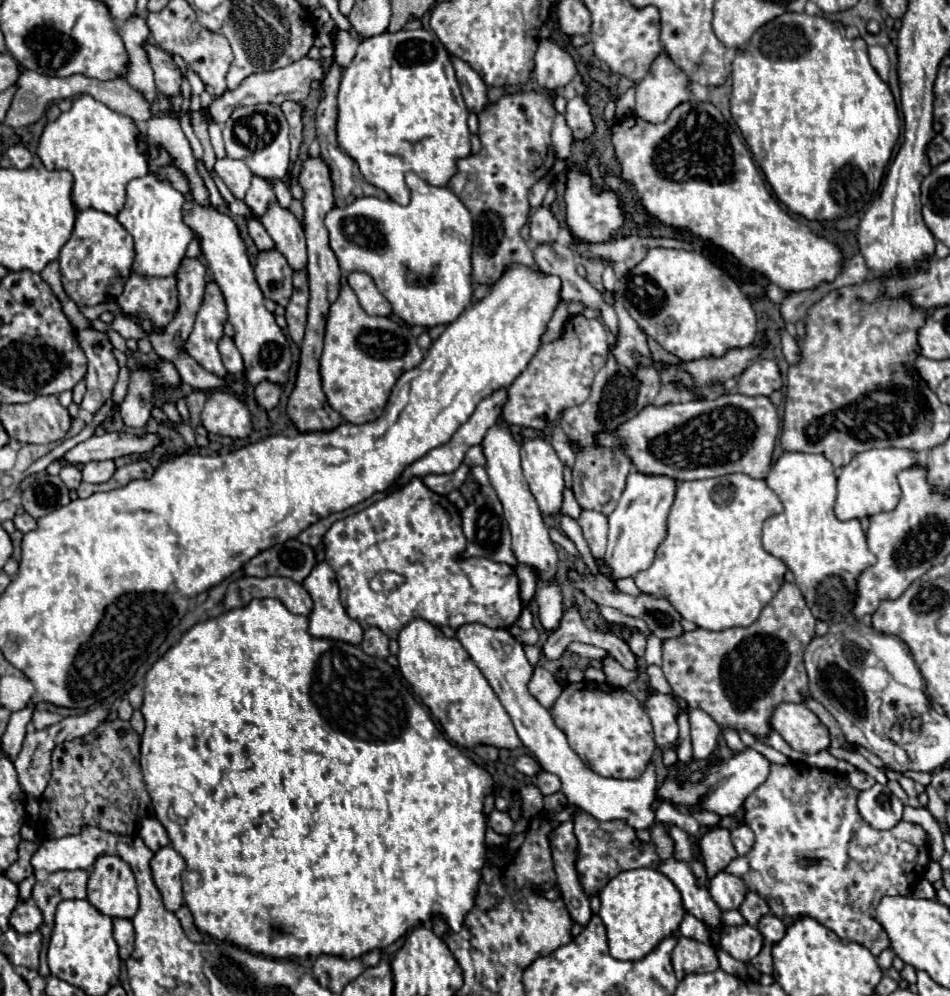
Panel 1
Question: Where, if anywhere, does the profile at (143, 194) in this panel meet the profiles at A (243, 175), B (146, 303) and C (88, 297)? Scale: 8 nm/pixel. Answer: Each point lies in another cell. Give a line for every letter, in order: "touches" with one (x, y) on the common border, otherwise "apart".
A: apart
B: touches (153, 275)
C: touches (132, 239)

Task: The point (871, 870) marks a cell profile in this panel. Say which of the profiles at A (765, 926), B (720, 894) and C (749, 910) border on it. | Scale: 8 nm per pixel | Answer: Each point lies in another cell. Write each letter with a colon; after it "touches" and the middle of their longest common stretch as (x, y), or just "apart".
A: touches (779, 918)
B: touches (738, 877)
C: touches (768, 904)

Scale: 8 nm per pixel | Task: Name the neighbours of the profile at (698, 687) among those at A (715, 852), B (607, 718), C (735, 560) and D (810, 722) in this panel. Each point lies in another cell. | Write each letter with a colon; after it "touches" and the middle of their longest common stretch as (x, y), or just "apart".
A: apart
B: apart
C: touches (745, 625)
D: touches (776, 705)

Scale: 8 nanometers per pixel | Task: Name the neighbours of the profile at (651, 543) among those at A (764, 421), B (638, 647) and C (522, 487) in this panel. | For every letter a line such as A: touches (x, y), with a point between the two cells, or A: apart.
A: touches (656, 474)
B: apart
C: apart

